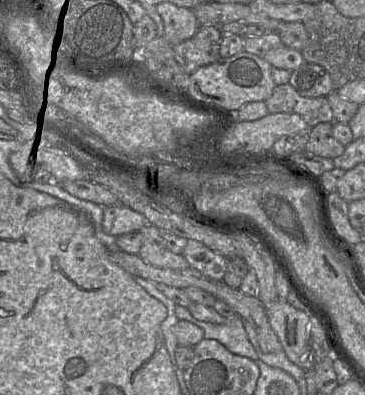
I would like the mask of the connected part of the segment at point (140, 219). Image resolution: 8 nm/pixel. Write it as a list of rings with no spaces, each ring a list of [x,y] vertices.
[[[116,204],[103,208],[102,229],[108,235],[118,237],[139,231],[149,225],[144,215],[125,205]]]

